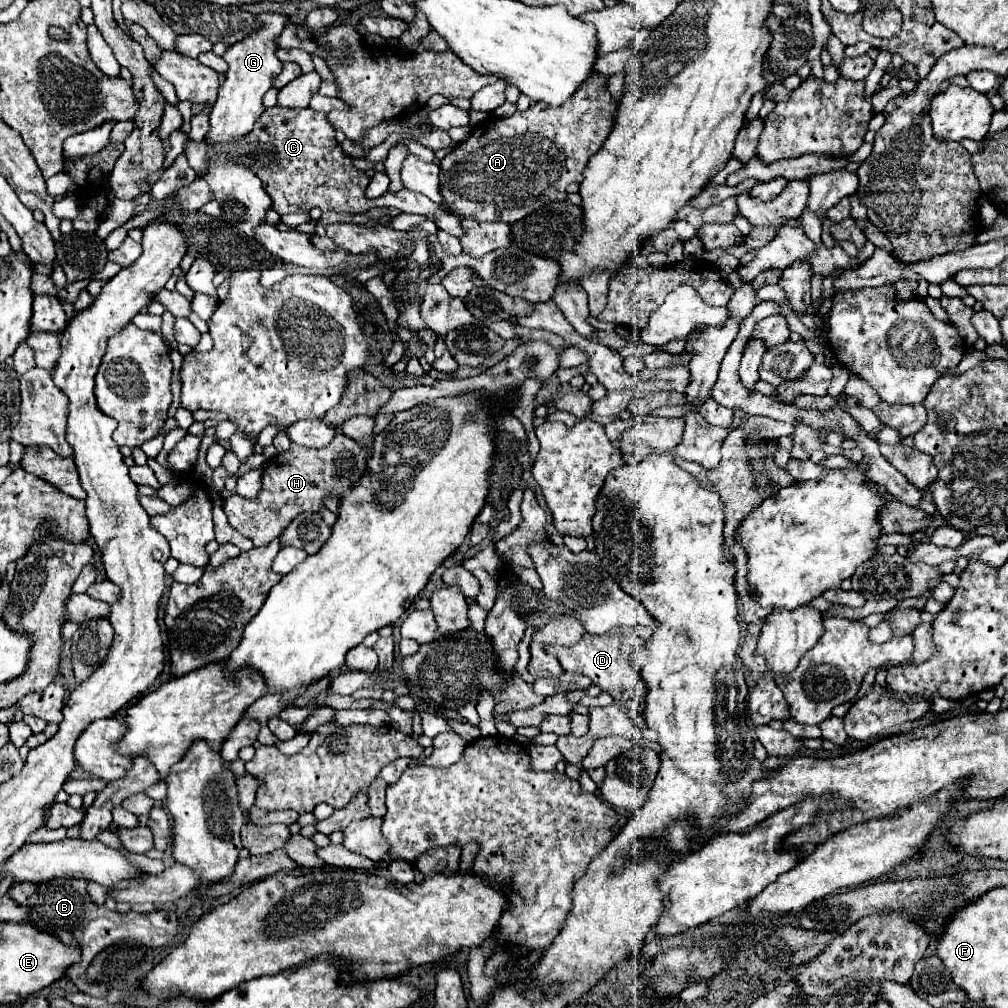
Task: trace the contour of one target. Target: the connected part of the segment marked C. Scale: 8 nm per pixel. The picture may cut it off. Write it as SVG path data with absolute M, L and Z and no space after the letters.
M267 108L265 114L261 114L261 118L257 120L257 126L253 126L253 134L249 134L245 142L241 142L241 158L245 158L251 170L261 178L265 192L273 200L273 210L281 216L293 212L309 212L311 208L319 208L321 212L335 210L361 214L377 206L389 206L409 214L431 214L435 216L439 230L445 230L457 238L465 234L457 216L443 212L433 200L419 192L409 192L407 188L403 188L393 194L387 192L377 200L367 200L365 190L370 177L365 171L357 170L351 158L341 150L339 142L335 140L335 128L323 112L315 112L311 108Z

